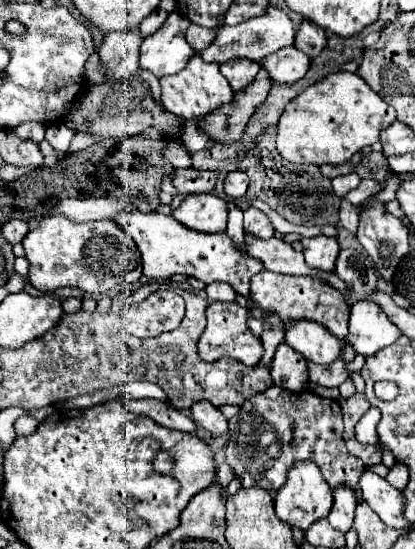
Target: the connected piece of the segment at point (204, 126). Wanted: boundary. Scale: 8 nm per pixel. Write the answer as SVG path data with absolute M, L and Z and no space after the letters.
M259 71L255 83L243 91L243 95L235 95L235 103L227 103L227 107L219 107L211 115L205 115L199 121L199 129L209 135L215 143L233 145L237 143L243 133L249 117L255 109L265 101L271 89L271 79L267 79L267 71Z

